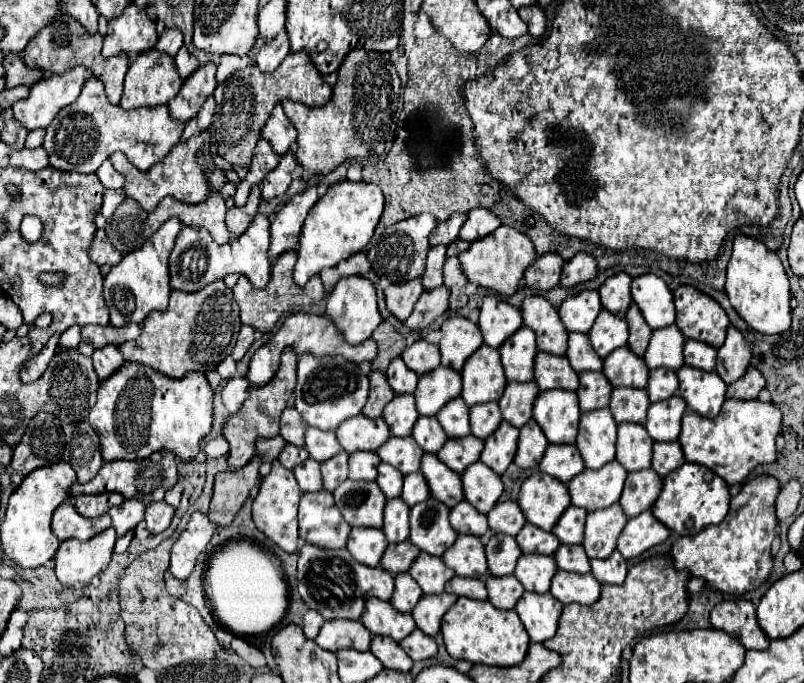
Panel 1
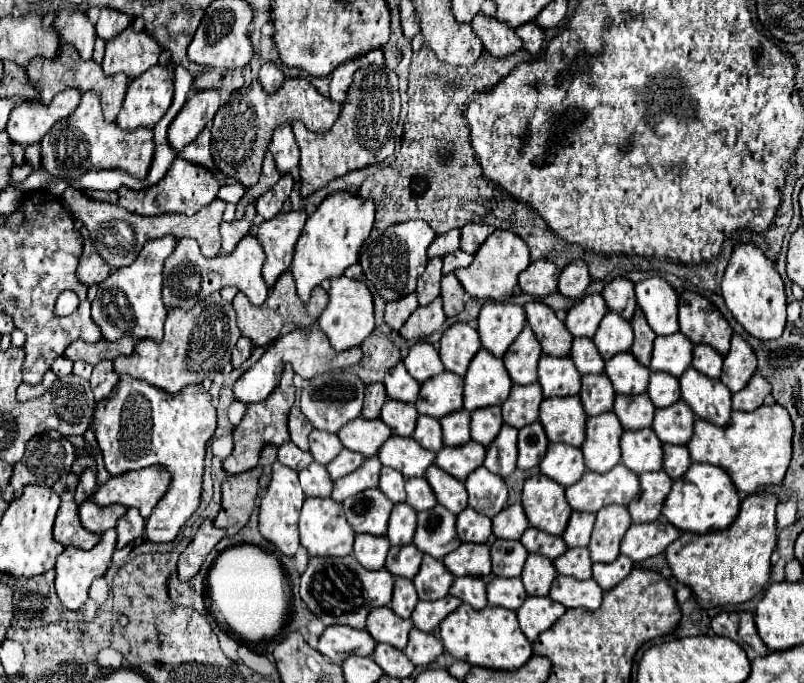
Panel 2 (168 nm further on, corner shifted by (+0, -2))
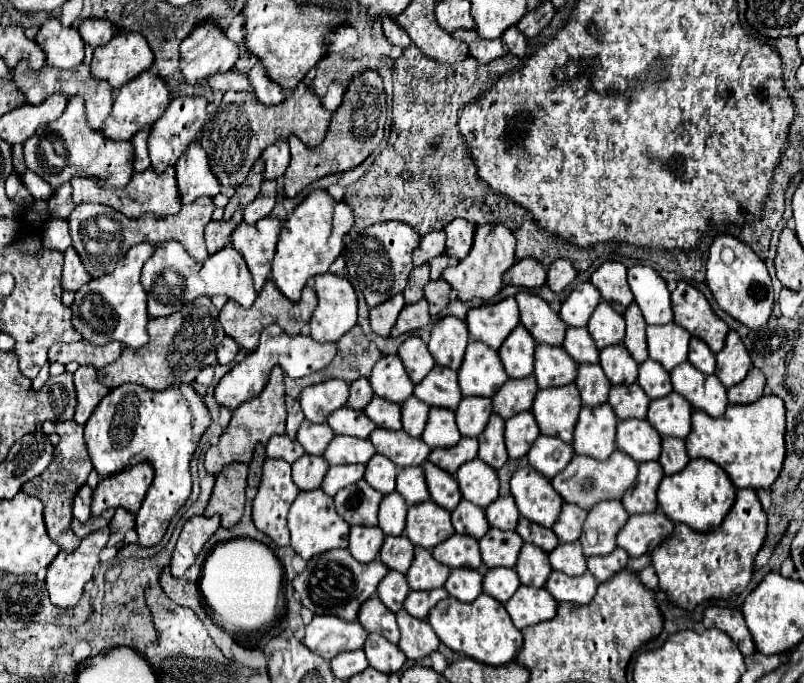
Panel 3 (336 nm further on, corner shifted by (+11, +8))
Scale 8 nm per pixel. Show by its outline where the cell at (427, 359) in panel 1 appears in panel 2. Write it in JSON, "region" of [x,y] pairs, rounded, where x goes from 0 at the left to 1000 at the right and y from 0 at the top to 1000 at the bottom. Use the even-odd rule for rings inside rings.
{"region":[[[529,499],[514,505],[501,531],[504,531],[506,543],[511,546],[511,552],[519,555],[521,561],[529,561],[531,555],[553,543],[553,537],[546,526],[546,514],[536,502],[529,502]]]}

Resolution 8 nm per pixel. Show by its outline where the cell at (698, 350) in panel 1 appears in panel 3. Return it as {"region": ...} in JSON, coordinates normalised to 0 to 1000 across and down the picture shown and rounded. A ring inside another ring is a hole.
{"region":[[[866,493],[858,496],[856,529],[866,540],[871,540],[873,546],[878,546],[878,549],[886,549],[888,540],[891,540],[891,523],[888,523],[888,517],[881,511],[881,505],[873,496],[866,496]]]}

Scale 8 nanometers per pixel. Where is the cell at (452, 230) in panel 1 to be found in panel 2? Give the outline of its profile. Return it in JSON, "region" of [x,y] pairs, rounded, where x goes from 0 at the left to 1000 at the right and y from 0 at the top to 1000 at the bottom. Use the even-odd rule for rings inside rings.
{"region":[[[563,335],[561,341],[546,344],[546,347],[536,356],[531,376],[534,376],[534,379],[539,379],[539,376],[553,376],[553,373],[568,367],[568,365],[571,365],[571,347],[573,347],[571,335]]]}

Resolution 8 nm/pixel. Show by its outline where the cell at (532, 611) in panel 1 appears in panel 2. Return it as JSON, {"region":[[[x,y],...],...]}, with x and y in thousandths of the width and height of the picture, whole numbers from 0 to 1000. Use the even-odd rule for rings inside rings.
{"region":[[[655,874],[653,883],[643,892],[646,915],[653,933],[663,941],[670,927],[680,924],[705,892],[683,874]]]}

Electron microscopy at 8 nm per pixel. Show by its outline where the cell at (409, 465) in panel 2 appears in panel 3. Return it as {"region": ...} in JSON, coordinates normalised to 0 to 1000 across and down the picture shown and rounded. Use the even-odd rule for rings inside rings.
{"region":[[[465,628],[458,640],[468,654],[468,663],[480,666],[493,684],[520,684],[532,672],[535,654],[525,643],[515,643],[498,631]]]}

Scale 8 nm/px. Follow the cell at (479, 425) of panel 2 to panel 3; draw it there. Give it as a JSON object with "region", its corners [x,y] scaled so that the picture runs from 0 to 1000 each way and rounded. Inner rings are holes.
{"region":[[[577,581],[567,599],[567,622],[577,640],[595,640],[612,608],[612,584]]]}

